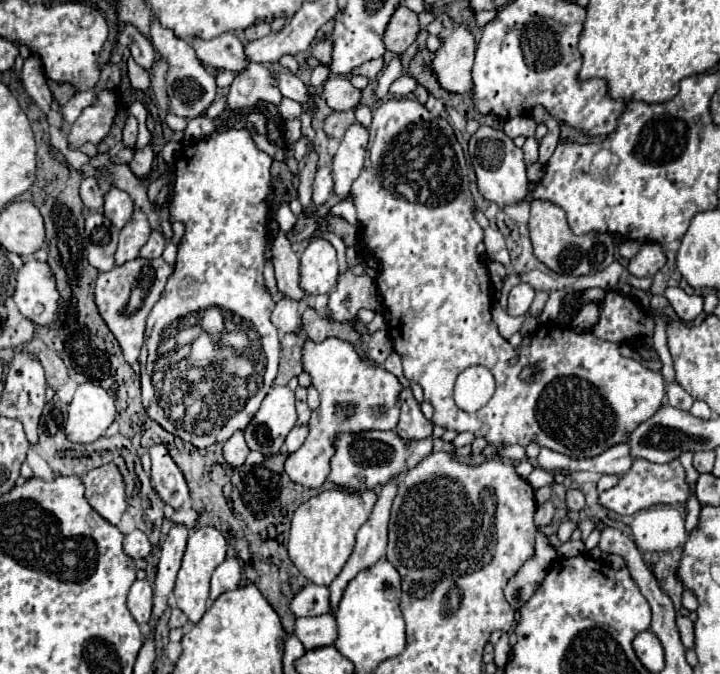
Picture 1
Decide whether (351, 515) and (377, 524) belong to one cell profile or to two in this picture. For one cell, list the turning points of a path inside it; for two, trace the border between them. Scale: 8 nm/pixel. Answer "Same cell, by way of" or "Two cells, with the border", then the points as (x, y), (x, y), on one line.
Two cells, with the border (329, 587), (331, 582), (341, 573), (343, 566), (345, 566), (349, 556), (352, 554), (356, 544), (357, 532), (367, 522), (376, 504), (377, 490)

